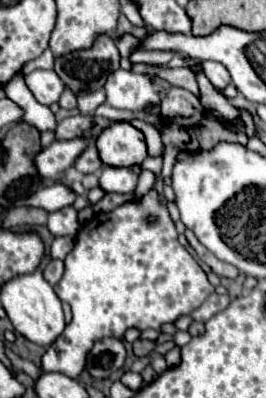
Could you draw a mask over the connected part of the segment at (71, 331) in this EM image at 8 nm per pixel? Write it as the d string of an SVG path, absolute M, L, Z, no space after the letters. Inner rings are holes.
M149 189L149 193L145 193L141 199L125 201L125 203L121 203L119 207L115 207L113 211L109 211L109 213L105 213L105 215L103 215L103 213L97 213L89 223L85 223L85 225L79 229L79 233L77 233L77 237L75 237L75 247L73 247L73 251L65 257L65 273L63 273L61 281L55 285L55 293L57 293L57 297L59 297L61 301L67 301L67 303L71 305L73 319L71 319L71 323L65 325L65 329L63 329L63 333L57 337L57 341L45 351L45 355L43 355L43 359L41 359L41 371L45 371L45 373L63 373L63 375L75 379L75 377L83 371L83 359L85 359L87 351L93 347L93 343L95 343L97 339L103 339L103 337L123 339L125 331L127 331L127 329L133 329L133 327L135 327L137 331L143 331L143 329L155 329L155 331L159 331L161 325L165 325L165 323L175 323L179 317L191 315L197 307L201 307L201 303L203 303L211 293L215 293L215 287L209 283L207 273L199 267L199 263L193 259L193 255L177 241L175 223L173 223L173 219L169 217L169 211L167 211L165 203L161 203L157 189ZM147 215L155 215L157 221L155 221L153 225L149 225L149 223L145 221Z

